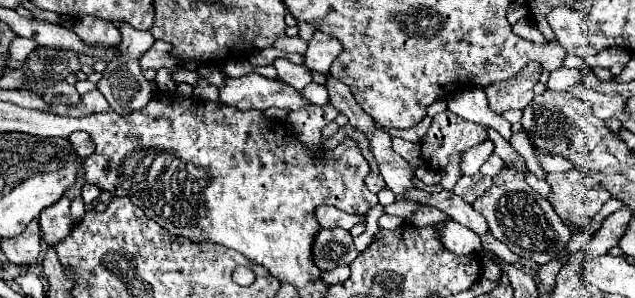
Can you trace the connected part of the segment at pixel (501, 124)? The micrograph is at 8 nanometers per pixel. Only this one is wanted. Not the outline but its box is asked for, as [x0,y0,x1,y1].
[448,88,510,138]

